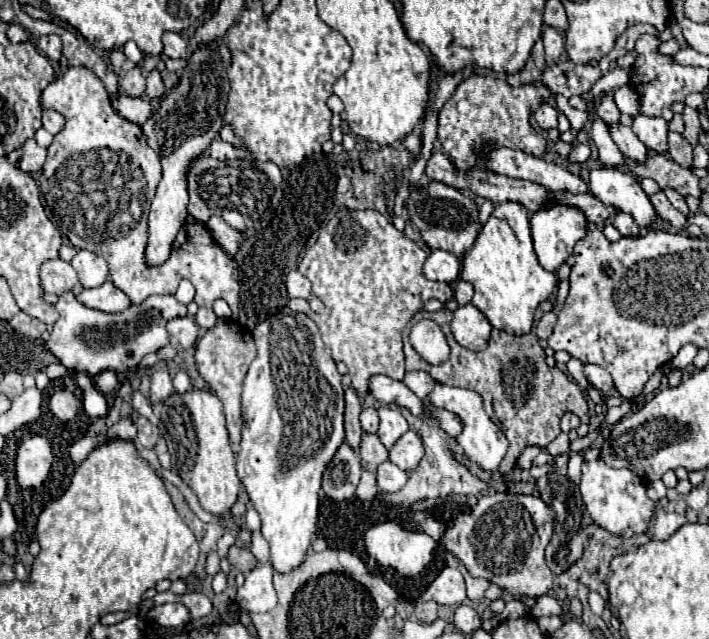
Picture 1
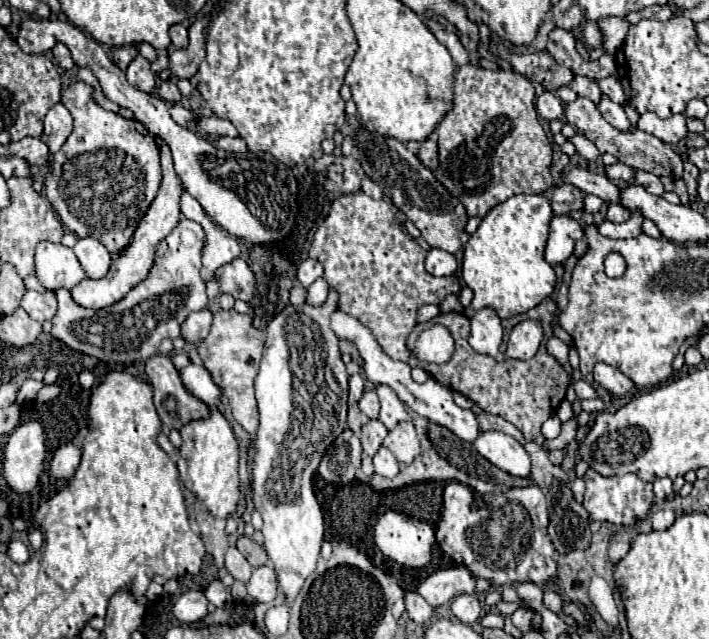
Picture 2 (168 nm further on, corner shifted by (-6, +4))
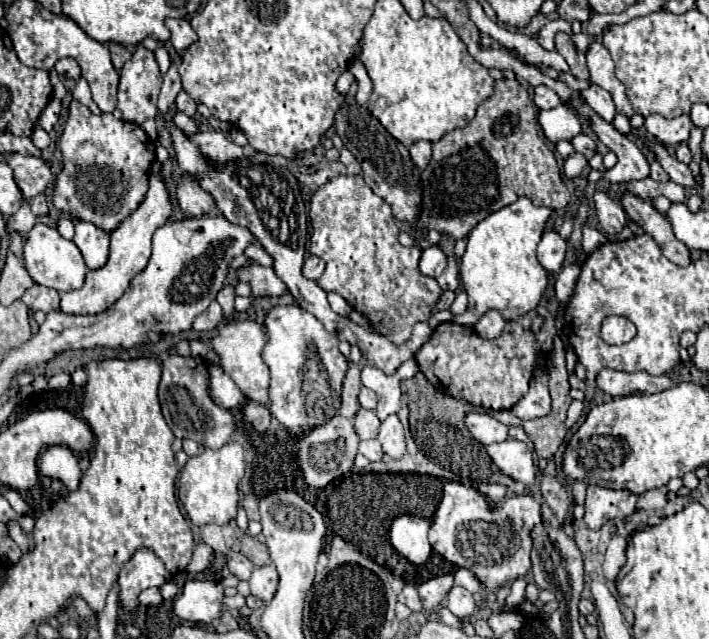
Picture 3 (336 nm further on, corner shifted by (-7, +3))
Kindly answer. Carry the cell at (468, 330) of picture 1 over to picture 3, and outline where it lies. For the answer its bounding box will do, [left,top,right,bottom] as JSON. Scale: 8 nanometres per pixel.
[474,311,506,339]

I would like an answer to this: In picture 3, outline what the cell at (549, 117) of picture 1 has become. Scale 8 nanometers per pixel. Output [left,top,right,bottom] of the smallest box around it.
[534,85,562,111]

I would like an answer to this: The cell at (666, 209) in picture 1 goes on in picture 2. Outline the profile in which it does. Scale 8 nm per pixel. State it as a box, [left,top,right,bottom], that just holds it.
[633,168,665,196]

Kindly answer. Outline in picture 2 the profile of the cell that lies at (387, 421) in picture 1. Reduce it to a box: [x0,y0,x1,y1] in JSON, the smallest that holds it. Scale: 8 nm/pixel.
[375,384,409,430]

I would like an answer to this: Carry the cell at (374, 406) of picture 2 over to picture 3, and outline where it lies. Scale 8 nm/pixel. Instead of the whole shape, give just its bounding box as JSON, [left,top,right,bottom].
[358,387,376,409]

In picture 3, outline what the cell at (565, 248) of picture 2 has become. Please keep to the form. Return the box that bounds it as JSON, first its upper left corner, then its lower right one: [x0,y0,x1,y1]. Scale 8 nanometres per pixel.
[538,229,568,273]

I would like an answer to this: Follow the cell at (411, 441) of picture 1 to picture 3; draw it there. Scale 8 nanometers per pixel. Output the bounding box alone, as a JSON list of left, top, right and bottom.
[378,415,406,459]

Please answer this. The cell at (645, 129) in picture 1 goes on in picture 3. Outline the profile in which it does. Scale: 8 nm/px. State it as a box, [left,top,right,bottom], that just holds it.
[644,115,692,147]

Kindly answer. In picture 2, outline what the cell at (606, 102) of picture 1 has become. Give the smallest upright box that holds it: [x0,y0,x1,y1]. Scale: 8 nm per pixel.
[591,76,625,104]

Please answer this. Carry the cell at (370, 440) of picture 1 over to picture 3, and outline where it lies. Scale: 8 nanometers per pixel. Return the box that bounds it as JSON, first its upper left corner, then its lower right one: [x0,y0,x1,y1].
[354,409,380,439]

